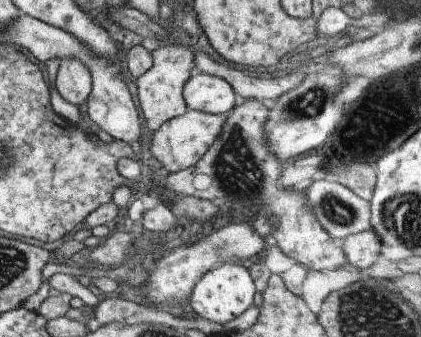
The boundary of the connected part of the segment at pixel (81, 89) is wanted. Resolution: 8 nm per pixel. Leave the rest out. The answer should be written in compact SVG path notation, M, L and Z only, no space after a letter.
M66 58L59 65L54 82L60 96L68 103L81 106L89 99L92 90L90 70L76 58Z

